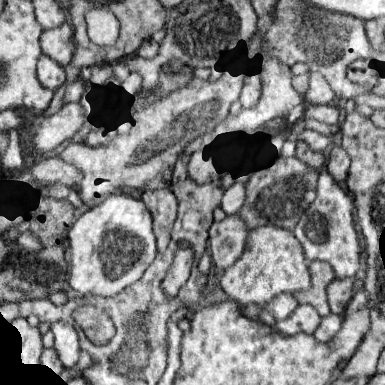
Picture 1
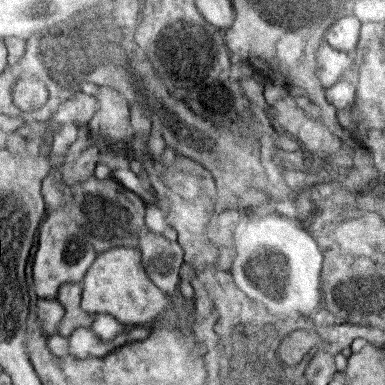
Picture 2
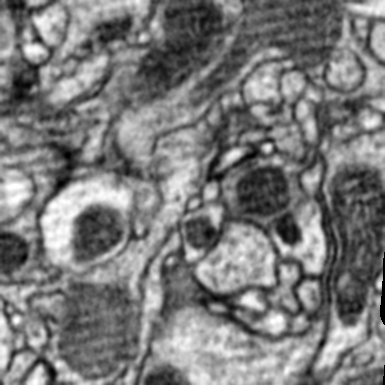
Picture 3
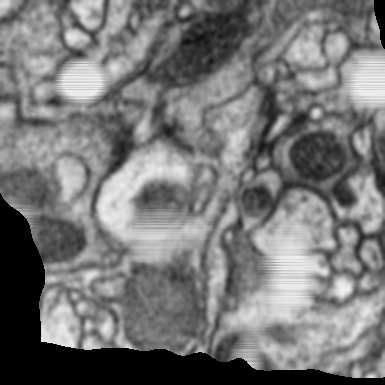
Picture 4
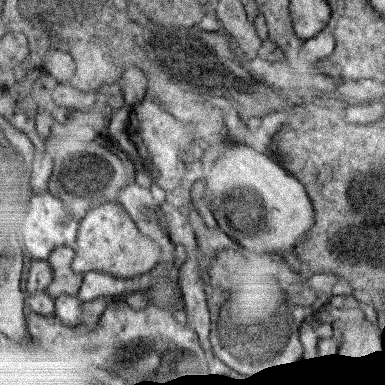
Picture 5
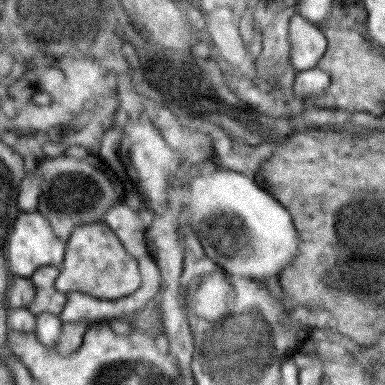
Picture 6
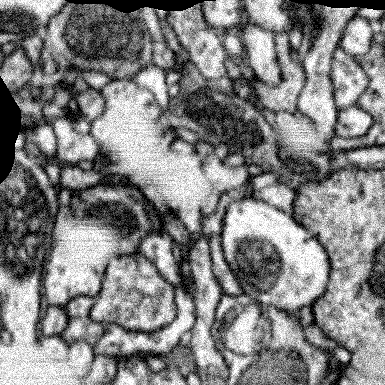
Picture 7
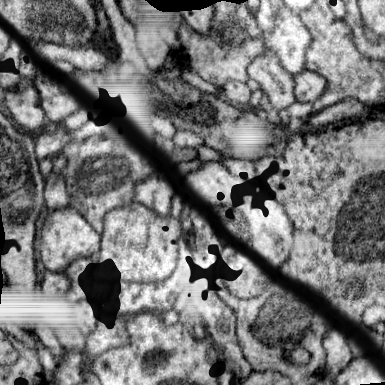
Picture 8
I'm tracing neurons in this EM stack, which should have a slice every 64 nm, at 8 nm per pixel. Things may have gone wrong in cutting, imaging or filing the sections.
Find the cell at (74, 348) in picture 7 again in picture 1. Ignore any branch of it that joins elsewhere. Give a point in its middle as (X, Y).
(304, 319)

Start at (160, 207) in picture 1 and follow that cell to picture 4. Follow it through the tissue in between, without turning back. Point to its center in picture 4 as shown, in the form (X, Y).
(205, 178)

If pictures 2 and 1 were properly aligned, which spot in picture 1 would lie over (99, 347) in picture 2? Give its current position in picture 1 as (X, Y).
(291, 326)

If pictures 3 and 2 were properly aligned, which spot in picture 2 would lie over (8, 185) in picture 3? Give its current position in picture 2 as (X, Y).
(356, 228)

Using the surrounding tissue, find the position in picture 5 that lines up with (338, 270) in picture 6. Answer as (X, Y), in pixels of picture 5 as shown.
(352, 237)

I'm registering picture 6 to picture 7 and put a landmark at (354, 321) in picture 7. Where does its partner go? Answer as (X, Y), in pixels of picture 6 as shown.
(318, 283)

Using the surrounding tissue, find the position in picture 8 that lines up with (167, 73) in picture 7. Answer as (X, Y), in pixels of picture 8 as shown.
(113, 58)

